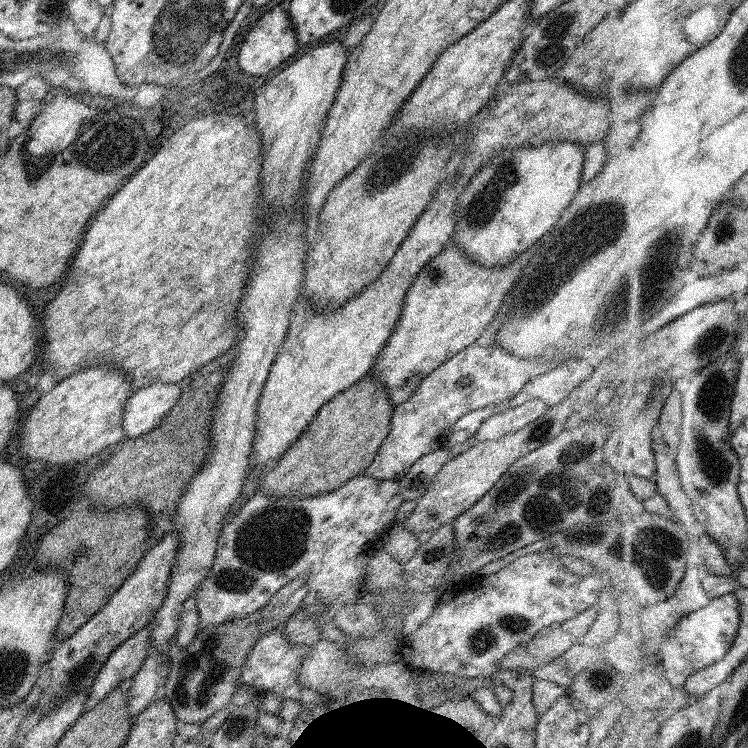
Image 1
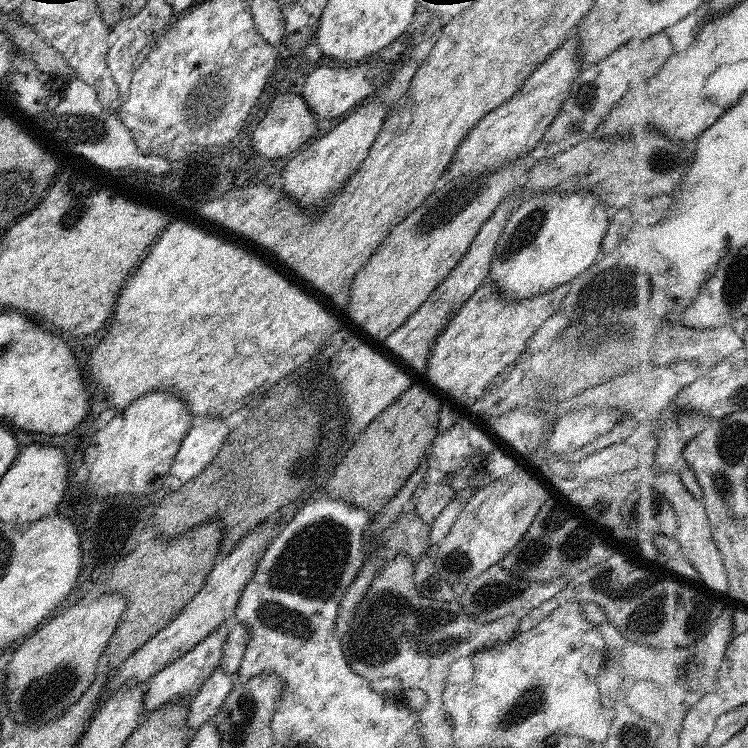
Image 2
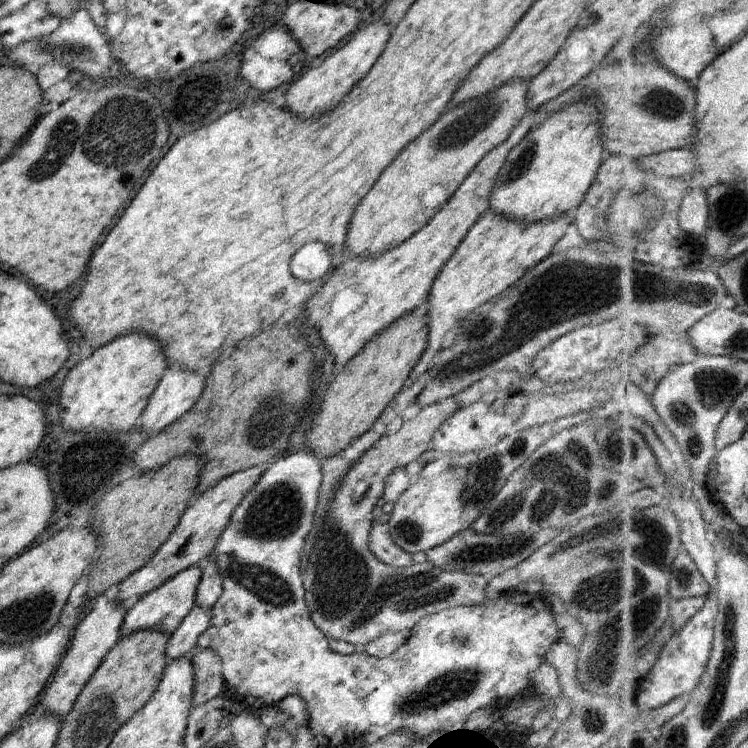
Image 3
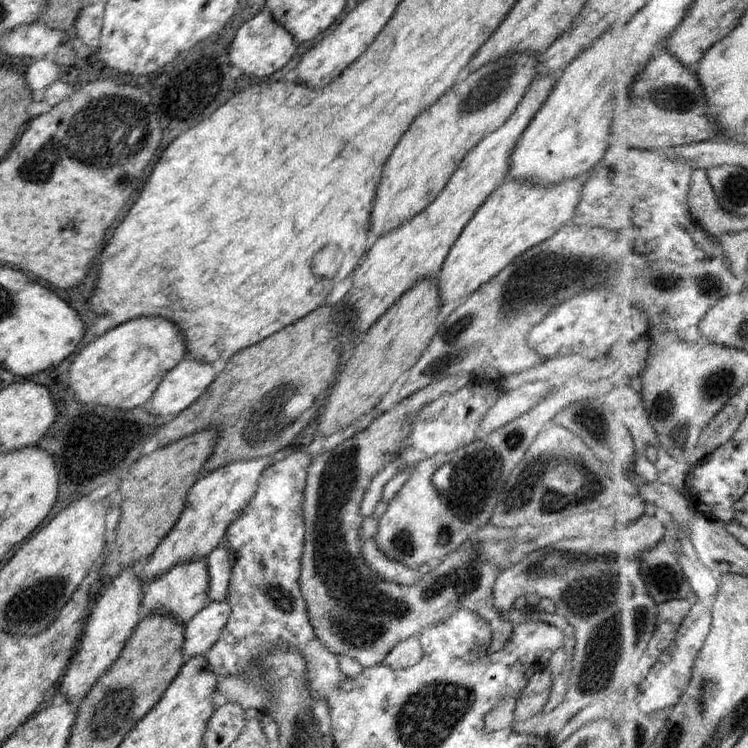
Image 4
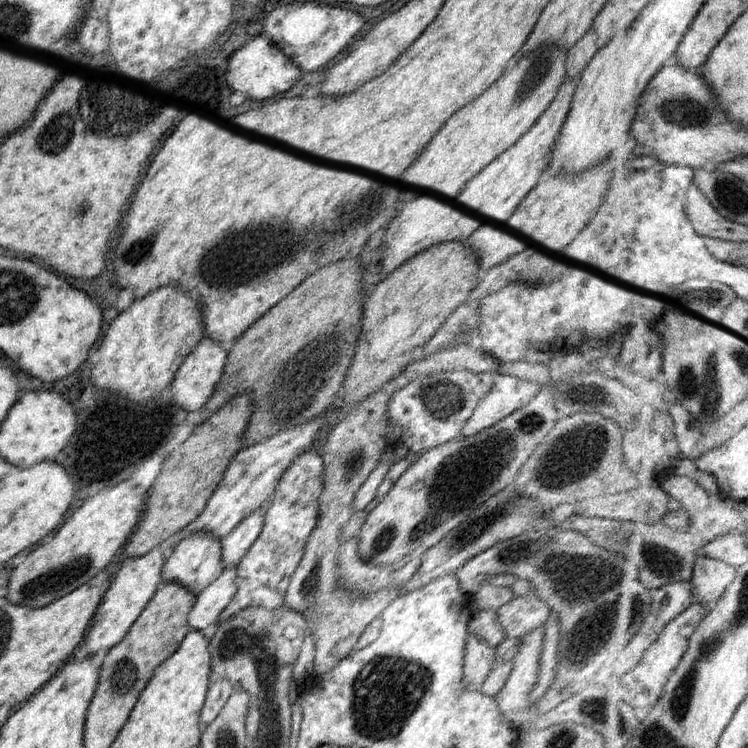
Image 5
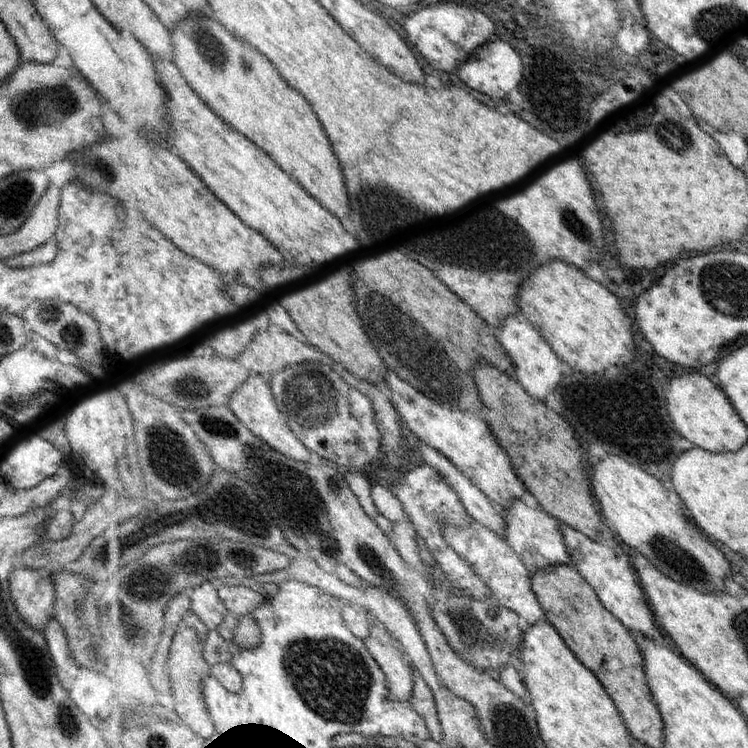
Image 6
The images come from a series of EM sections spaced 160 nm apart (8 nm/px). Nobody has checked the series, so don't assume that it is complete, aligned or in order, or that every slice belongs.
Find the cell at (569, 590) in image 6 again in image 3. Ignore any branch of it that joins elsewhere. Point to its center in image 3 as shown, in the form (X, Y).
(128, 678)

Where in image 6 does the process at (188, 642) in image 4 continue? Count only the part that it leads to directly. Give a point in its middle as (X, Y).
(509, 583)

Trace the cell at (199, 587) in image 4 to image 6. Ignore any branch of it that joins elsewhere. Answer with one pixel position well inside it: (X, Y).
(534, 537)

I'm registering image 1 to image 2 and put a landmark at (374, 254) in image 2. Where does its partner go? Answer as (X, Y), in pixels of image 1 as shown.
(350, 182)

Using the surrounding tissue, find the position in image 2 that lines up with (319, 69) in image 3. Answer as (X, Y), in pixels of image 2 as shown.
(325, 137)

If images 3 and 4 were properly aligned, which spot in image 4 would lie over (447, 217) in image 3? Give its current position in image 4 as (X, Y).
(442, 208)

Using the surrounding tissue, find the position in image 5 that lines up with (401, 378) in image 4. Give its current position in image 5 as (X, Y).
(409, 362)

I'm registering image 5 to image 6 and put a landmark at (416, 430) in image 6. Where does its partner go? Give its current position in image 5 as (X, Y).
(332, 430)

